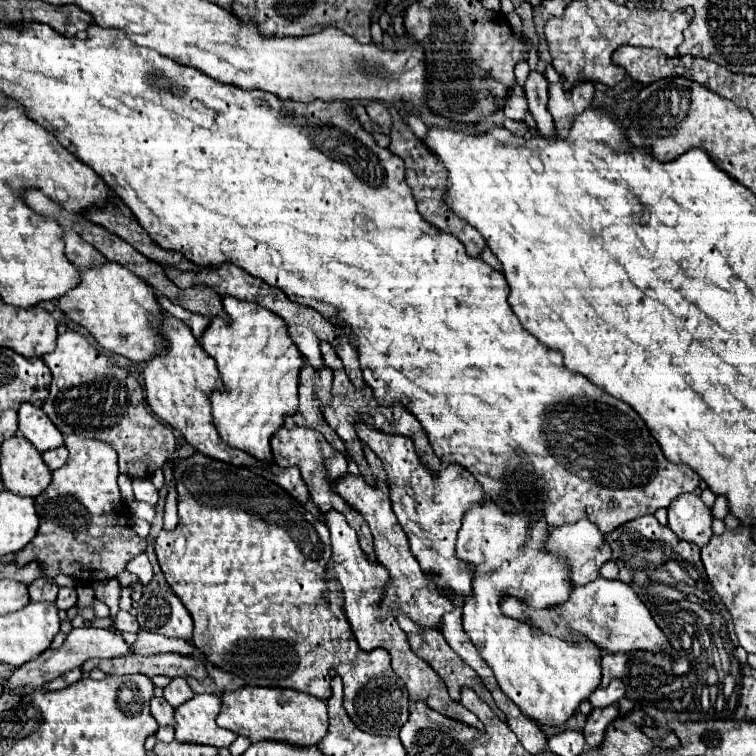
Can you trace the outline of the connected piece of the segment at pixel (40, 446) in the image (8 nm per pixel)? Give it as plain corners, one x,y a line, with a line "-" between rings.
29,402
21,404
21,408
19,408
19,432
29,442
33,442
33,446
39,452
53,450
53,448
59,448
63,444
61,432
47,418
47,414

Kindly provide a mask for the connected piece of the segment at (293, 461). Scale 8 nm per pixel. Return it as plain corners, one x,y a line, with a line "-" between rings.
295,426
291,430
287,428
279,428
277,434
273,434
271,438
271,452
273,452
273,458
275,458
275,464
279,466
299,466
301,470
301,476
309,488
309,494
313,498
313,502
319,506
321,512
327,512
329,508
335,508
339,510
341,514
345,514
347,522
357,530
357,536
361,540
361,548
365,548
365,554
369,556
369,560
375,560
373,558
373,540
371,540
371,532
369,532
369,526
365,524
365,518
353,510
349,504
345,504
345,500
333,492
333,480
337,480
337,476
343,476
347,472
347,458
335,450
321,432
313,430
313,428
307,428
307,426

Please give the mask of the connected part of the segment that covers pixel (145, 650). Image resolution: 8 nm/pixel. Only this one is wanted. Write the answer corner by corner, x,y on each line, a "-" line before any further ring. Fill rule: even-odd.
139,630
137,632
137,640
133,642
133,652
137,654
165,654
165,652
181,652
181,654
193,654
193,648
189,642
185,640
177,640
177,638
169,638
169,636
161,636
161,634
153,634
149,630

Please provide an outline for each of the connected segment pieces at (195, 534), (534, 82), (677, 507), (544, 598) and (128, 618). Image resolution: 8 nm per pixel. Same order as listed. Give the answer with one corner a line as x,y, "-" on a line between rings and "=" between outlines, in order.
193,454
191,458
185,460
177,460
175,462
175,484
177,484
178,499
178,517
179,526
169,532
169,534
159,534
155,540
155,554
159,558
159,566
165,574
165,580
169,582
171,590
179,596
179,600
183,600
185,608
189,610
189,614
193,616
195,622
195,632
193,632
193,644
207,656
209,662
213,662
219,668
225,668
237,676
241,676
247,684
251,686
279,686
279,688
299,688
301,692
313,694
313,678
315,672
329,672
331,668
337,670
337,674
343,680
345,686
345,710
349,714
349,718
353,720
353,724
357,728
361,728
363,732
369,734
377,734
377,736
397,736
399,728
407,722
409,718
409,692
405,682
395,674
395,670
391,668
391,656
387,654
387,650
383,648
375,648
371,652
365,652
359,648
349,622
345,620
339,602
333,600
333,594
337,592
337,584
329,584
329,580
325,580
325,564
329,562
329,530
325,528
325,524
321,520
317,520
313,514
309,514
305,510
305,506
301,502
297,502
289,492
285,492
281,486
277,486
275,482
247,470
247,468
239,468
239,466
231,466
225,464
221,460
213,460
209,456
203,454
=
531,70
525,82
525,98
529,102
529,112
535,118
541,136
549,136
549,132
555,132
553,118
547,112
547,88
549,88
547,78
537,70
=
697,494
677,496
669,510
669,528
687,542
705,546
711,538
711,510
=
505,483
503,496
507,496
513,502
513,512
505,512
497,508
491,500
477,504
477,508
469,510
465,514
459,538
457,538
457,556
465,562
473,562
477,566
475,578
473,578
473,600
465,600
463,604
463,630
479,650
481,658
491,666
499,688
519,706
519,710
529,716
531,720
543,724
543,726
563,726
579,708
581,702
585,702
601,684
601,654
599,648
593,646
587,638
581,634
573,636
571,642
563,638
549,636
537,628
533,628
527,622
513,620
503,616
499,608
499,596
501,594
513,594
519,600
527,602
531,608
547,608
559,602
567,600
571,580
565,572
565,566
559,564
559,560
553,560
541,544
545,540
545,520
541,520
539,510
541,506
525,506
523,502
537,502
537,496
533,492
519,492
513,490
515,484
=
119,612
115,616
115,622
113,622
113,628
115,632
137,632
139,630
139,624
137,624
137,618
129,612

